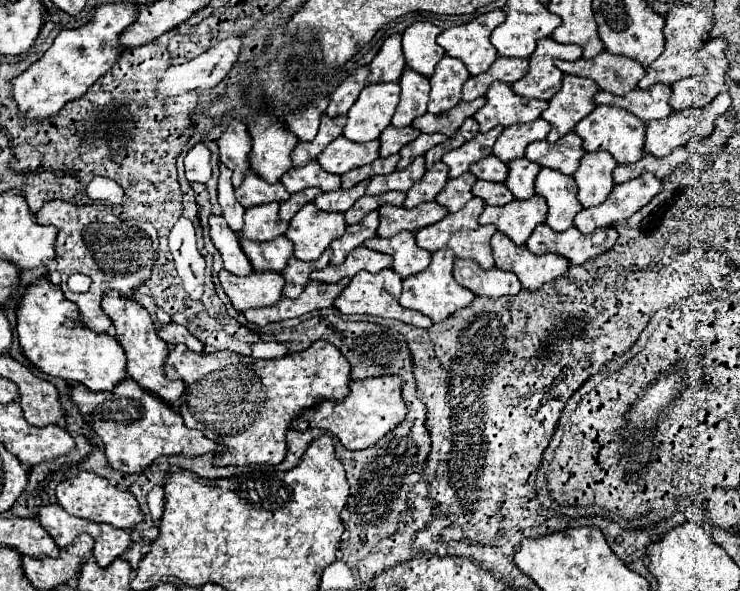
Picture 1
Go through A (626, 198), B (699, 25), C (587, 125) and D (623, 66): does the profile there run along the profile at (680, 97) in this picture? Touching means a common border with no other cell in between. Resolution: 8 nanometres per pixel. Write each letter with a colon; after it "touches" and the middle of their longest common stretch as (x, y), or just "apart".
A: apart
B: touches (695, 75)
C: apart
D: apart

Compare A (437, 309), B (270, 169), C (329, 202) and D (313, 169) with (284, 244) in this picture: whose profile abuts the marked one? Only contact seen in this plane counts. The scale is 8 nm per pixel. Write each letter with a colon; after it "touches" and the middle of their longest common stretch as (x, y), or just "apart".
A: apart
B: apart
C: apart
D: apart

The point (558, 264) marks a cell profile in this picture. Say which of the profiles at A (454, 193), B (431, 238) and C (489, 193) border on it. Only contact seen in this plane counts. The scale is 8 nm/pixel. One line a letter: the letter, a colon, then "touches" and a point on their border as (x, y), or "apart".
A: apart
B: touches (491, 247)
C: apart

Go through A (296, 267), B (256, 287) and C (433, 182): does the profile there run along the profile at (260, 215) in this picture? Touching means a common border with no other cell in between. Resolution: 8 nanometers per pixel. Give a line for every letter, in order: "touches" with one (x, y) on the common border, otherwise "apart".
A: apart
B: apart
C: apart

